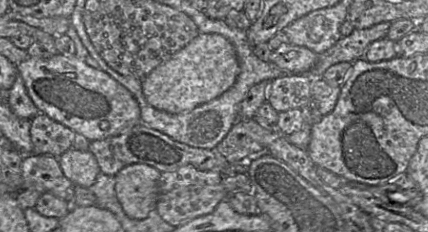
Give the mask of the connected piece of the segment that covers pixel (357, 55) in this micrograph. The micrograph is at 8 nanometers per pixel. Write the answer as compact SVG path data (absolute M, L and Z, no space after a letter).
M383 22L366 29L354 29L330 49L318 55L316 63L308 72L312 78L322 77L324 72L339 62L350 62L362 59L367 47L374 41L386 38L392 22Z

